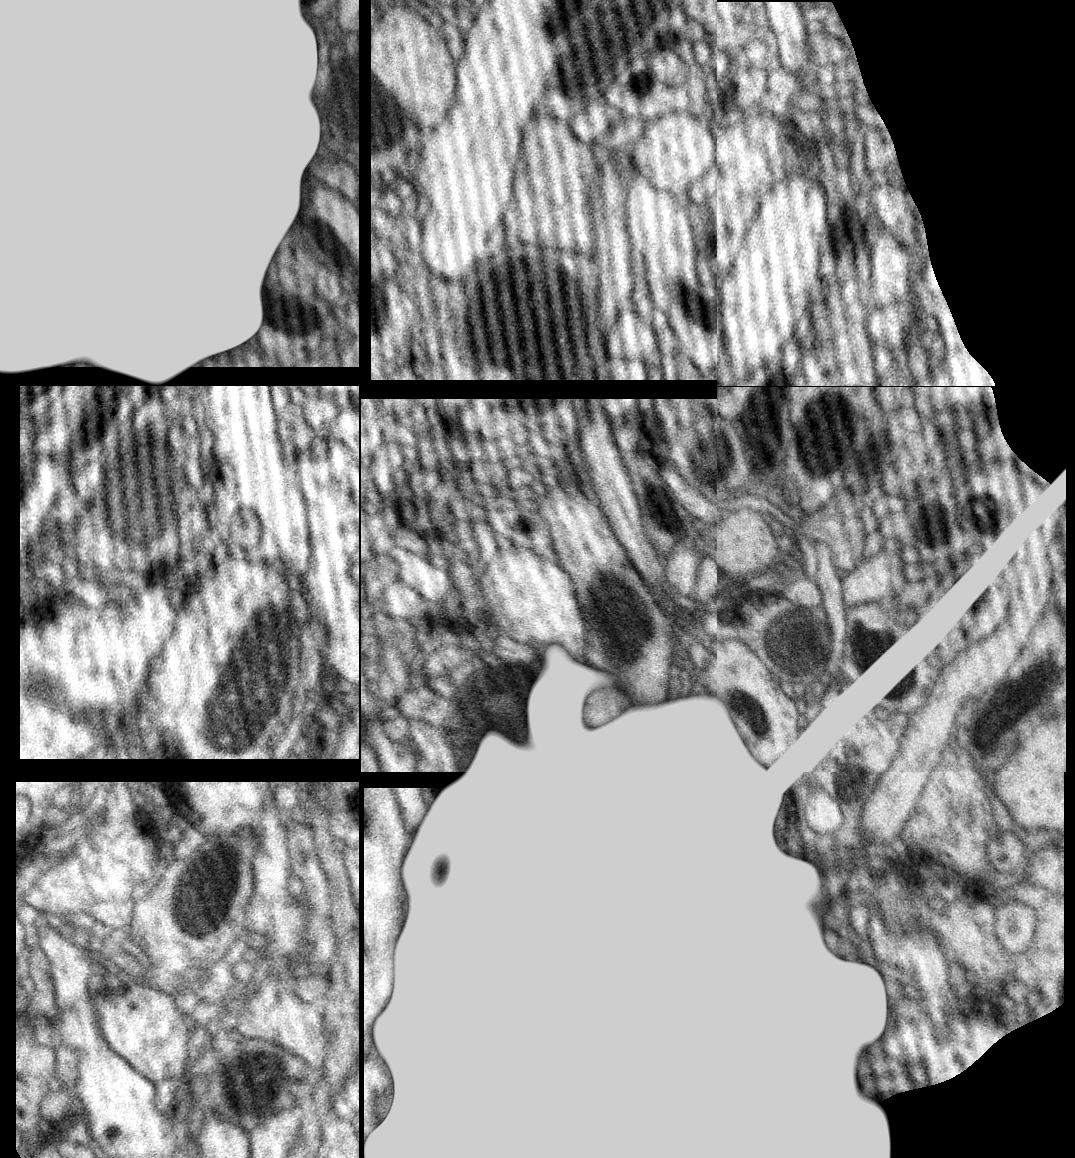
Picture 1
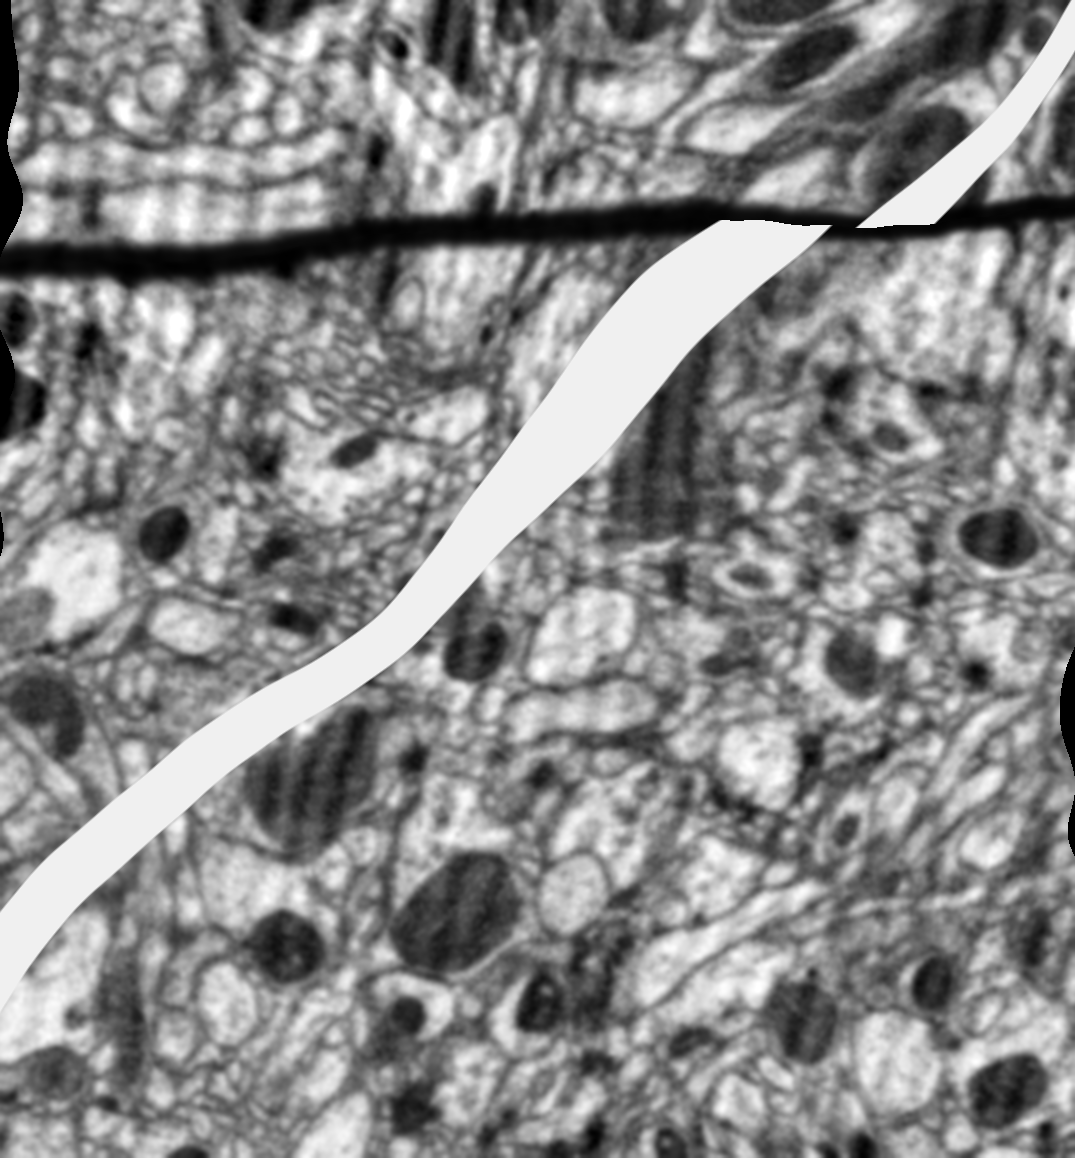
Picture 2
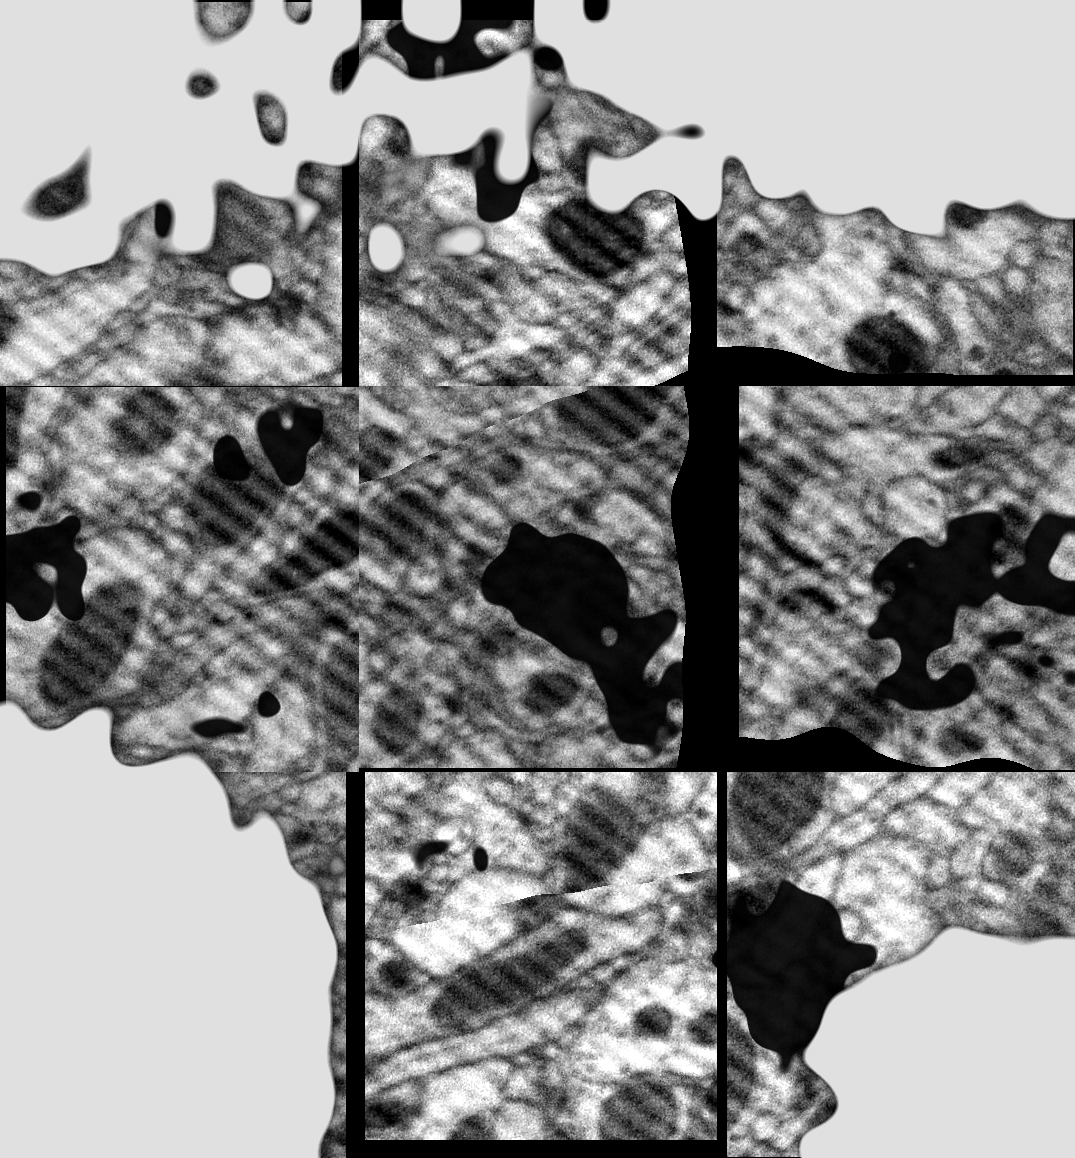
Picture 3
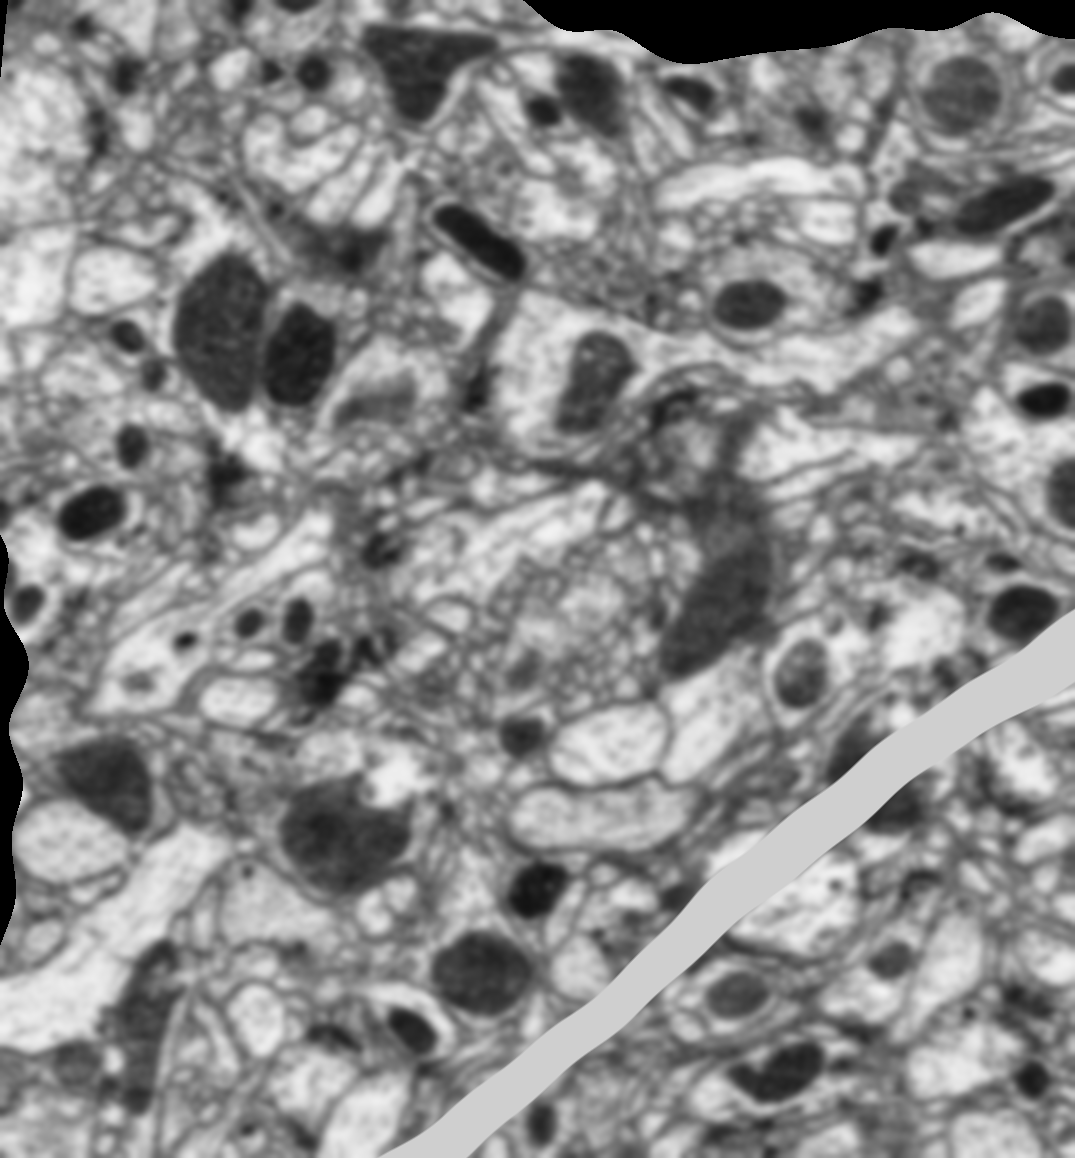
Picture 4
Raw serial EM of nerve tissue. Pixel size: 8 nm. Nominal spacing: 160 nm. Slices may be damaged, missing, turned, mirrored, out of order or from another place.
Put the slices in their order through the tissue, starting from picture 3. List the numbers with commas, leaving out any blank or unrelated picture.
3, 1, 4, 2

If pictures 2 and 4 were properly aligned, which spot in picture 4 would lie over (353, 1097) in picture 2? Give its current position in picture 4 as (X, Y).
(359, 1106)

